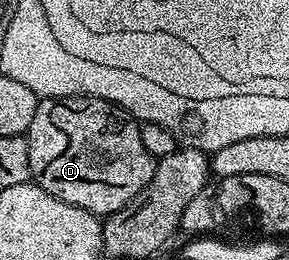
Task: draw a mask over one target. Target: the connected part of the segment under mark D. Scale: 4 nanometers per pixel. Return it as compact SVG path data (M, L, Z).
M90 95L42 98L27 132L32 182L98 217L114 215L151 181L155 161L139 138L141 123L123 108Z

